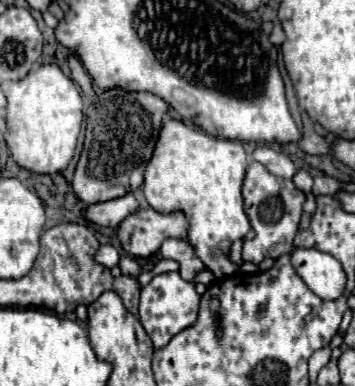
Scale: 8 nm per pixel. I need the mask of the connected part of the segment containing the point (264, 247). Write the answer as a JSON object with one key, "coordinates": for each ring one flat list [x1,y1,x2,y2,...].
{"coordinates":[[250,163,242,185,242,197,244,197,246,215,256,233,252,241,244,239,242,259,258,265,266,257,278,259,284,253,292,253,292,241,300,227,300,219,304,213,302,205,306,201,306,195,300,189,296,189,292,181,268,173,266,167,260,163]]}

